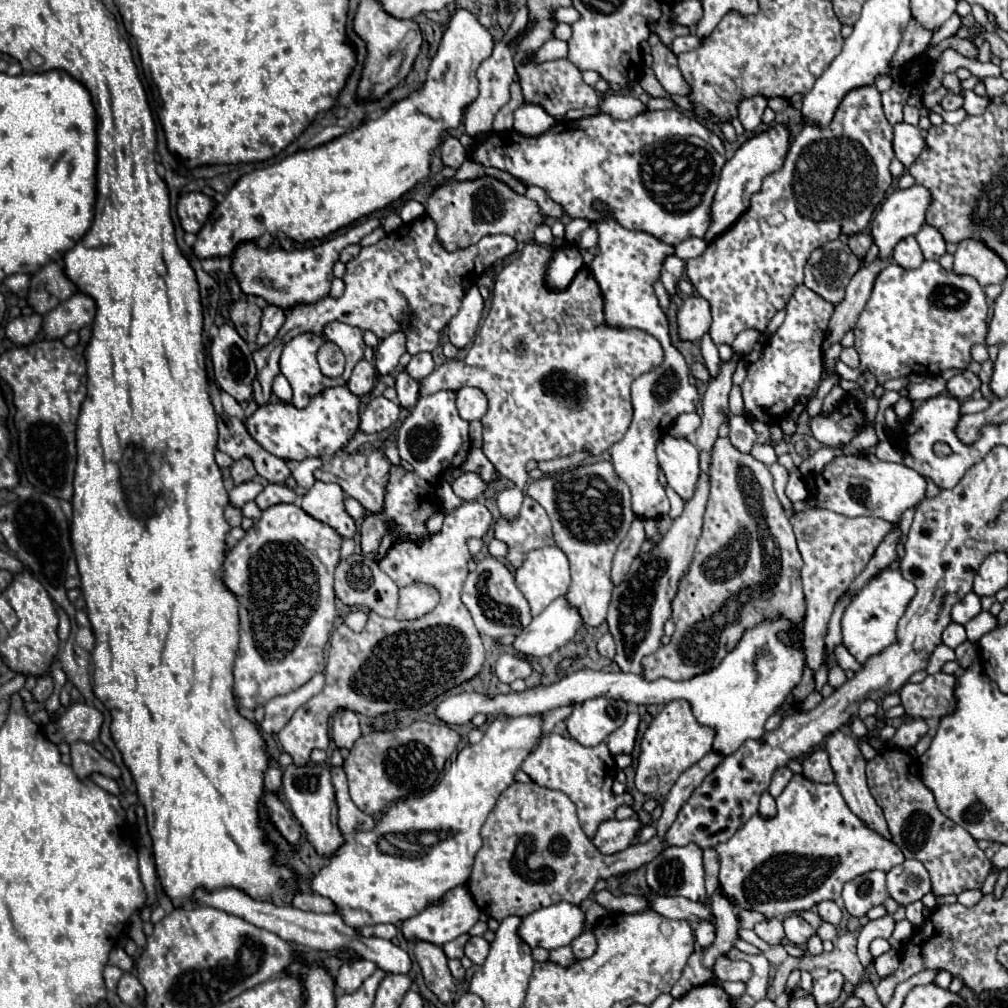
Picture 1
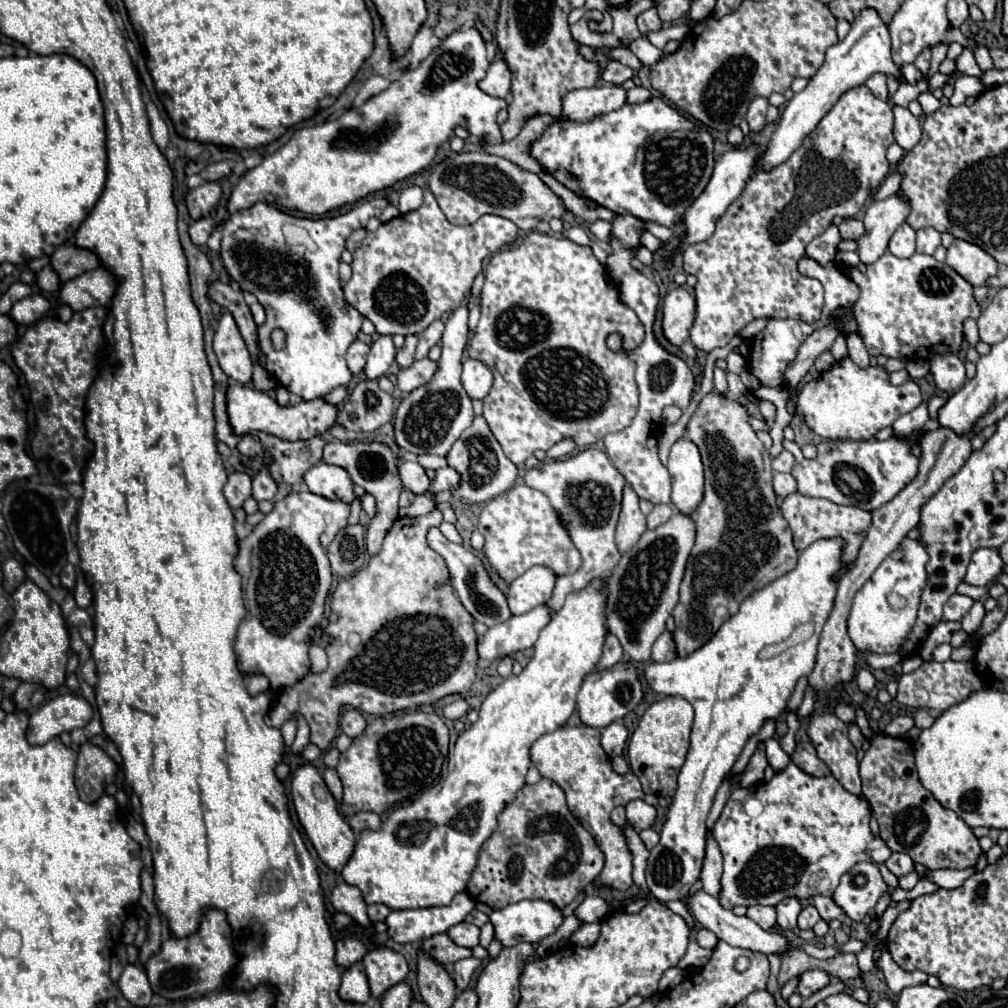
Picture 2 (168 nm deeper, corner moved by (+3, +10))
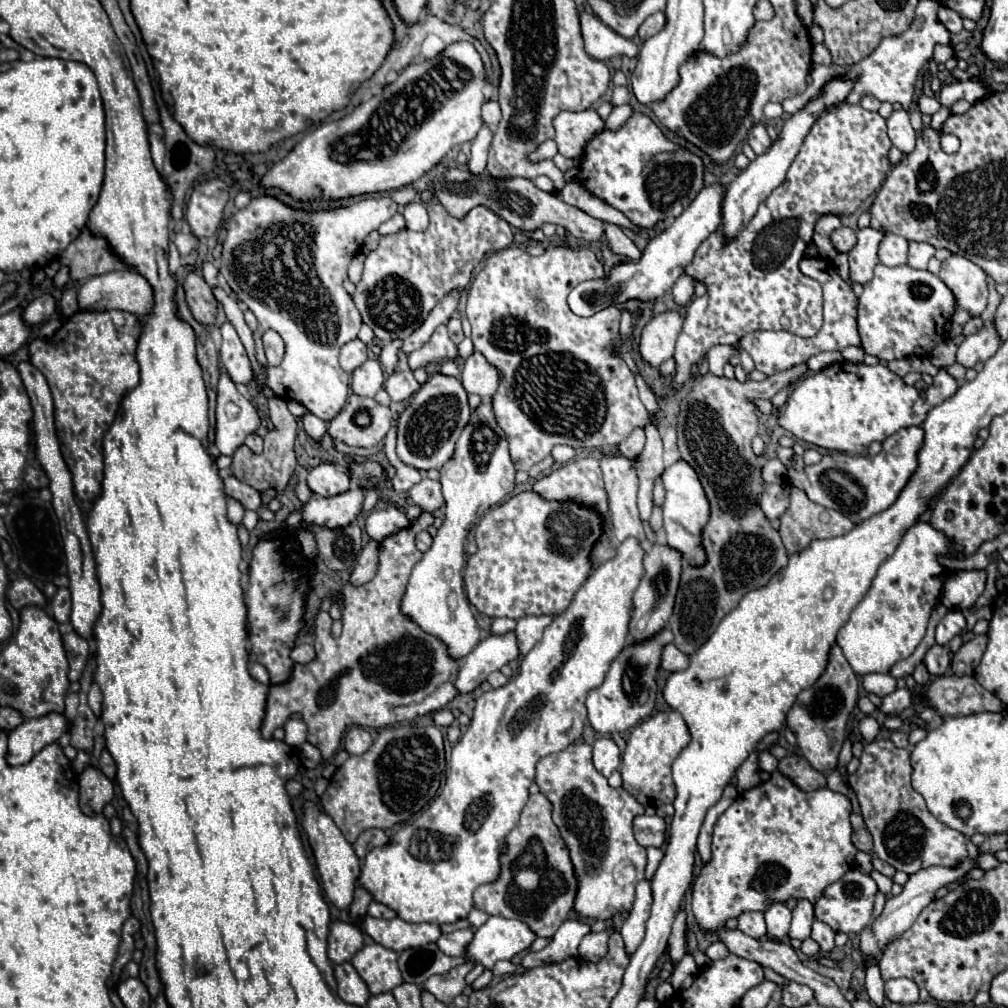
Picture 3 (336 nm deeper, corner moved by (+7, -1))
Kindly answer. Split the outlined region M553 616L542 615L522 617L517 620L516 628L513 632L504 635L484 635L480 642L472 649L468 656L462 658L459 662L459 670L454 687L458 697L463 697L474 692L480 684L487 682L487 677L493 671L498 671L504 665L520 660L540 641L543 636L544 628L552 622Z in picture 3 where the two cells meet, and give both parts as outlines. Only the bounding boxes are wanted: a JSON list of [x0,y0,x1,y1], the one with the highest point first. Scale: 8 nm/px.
[[513,615,553,658],[454,633,520,697]]

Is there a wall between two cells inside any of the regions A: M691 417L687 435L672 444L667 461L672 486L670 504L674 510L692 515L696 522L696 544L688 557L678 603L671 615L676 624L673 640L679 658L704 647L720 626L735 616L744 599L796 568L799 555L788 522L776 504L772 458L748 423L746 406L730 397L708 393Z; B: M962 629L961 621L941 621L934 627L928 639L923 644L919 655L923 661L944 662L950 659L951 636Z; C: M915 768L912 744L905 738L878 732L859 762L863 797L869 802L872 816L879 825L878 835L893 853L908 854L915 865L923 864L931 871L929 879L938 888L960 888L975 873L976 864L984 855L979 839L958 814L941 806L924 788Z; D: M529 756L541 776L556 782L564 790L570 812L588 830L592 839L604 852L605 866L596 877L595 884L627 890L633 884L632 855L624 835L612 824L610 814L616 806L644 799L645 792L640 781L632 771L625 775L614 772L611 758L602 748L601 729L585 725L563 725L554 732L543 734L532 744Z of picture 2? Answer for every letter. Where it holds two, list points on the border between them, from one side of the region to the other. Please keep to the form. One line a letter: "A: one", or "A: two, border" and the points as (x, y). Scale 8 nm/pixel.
A: two, border (685, 436), (699, 451), (704, 477), (702, 497), (692, 515)
B: two, border (948, 643), (940, 643), (931, 652), (933, 660)
C: two, border (974, 867), (966, 867), (964, 869), (946, 867), (931, 871)
D: one

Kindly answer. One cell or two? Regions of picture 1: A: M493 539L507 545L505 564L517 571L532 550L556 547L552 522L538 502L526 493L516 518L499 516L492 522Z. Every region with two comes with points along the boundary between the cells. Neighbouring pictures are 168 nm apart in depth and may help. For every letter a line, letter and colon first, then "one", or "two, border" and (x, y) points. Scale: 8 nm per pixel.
A: one

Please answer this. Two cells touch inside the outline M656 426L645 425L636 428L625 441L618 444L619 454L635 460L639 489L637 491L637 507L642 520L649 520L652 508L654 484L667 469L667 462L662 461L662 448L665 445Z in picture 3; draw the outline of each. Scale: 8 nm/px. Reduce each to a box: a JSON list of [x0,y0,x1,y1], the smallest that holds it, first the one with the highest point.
[[635,424,667,520],[618,428,646,460]]

